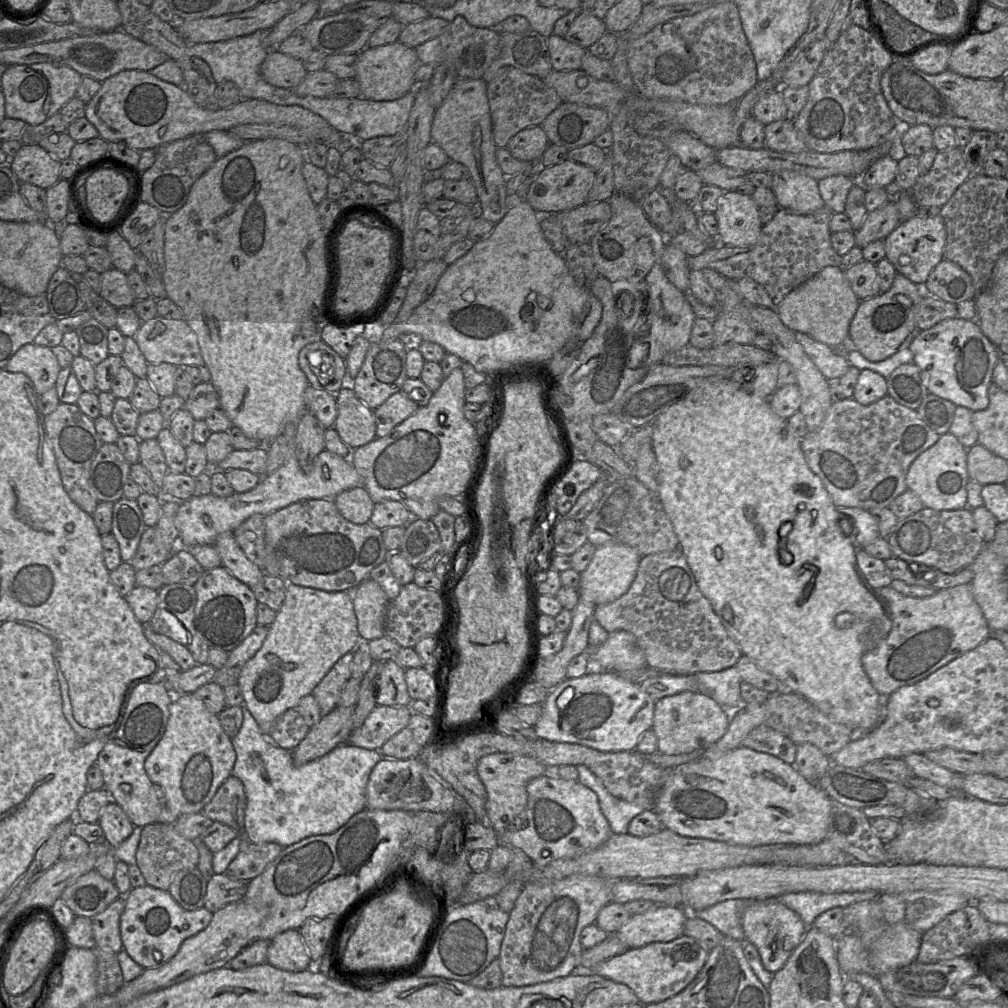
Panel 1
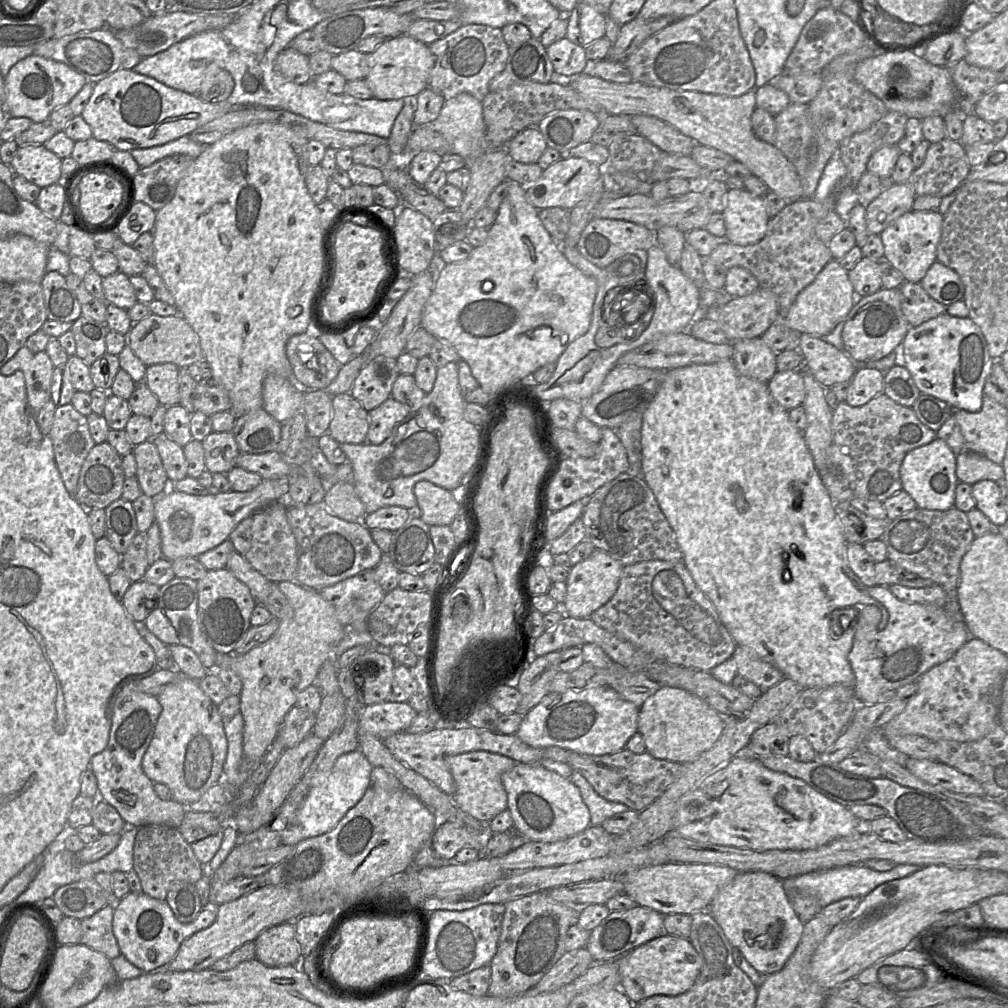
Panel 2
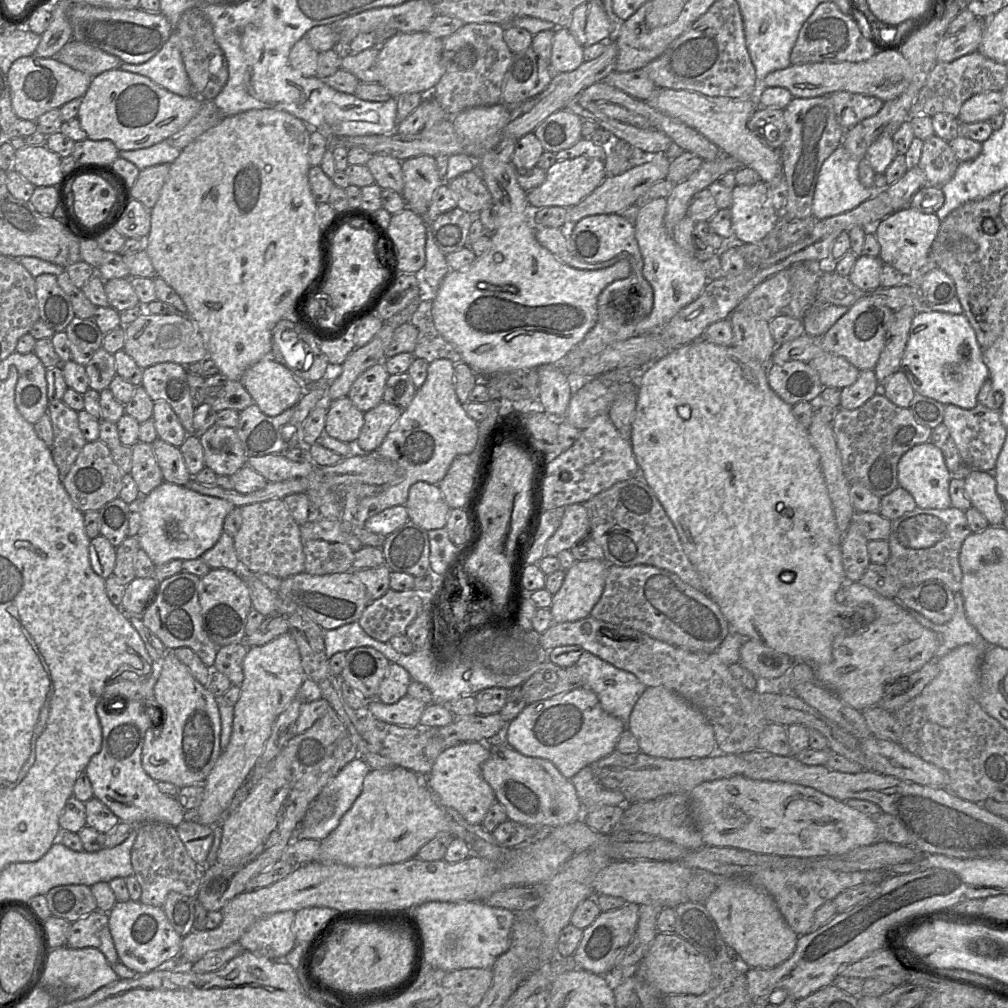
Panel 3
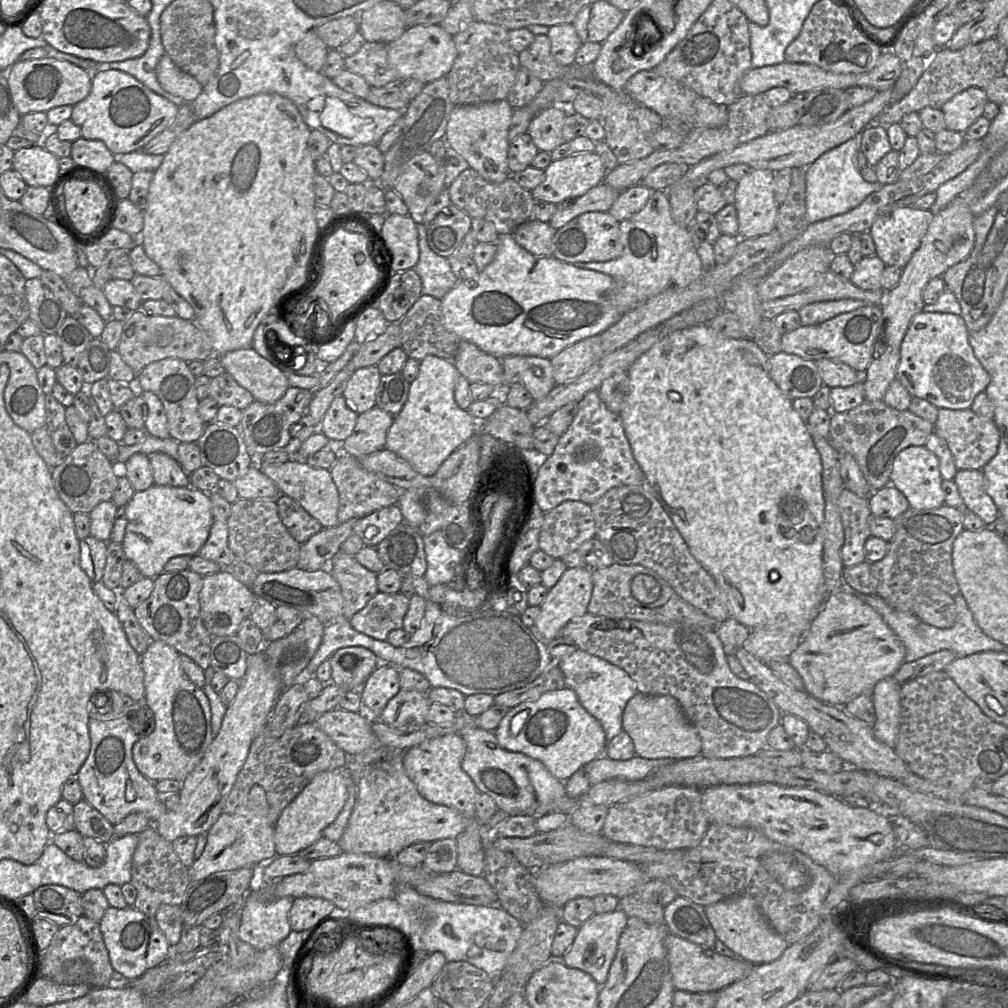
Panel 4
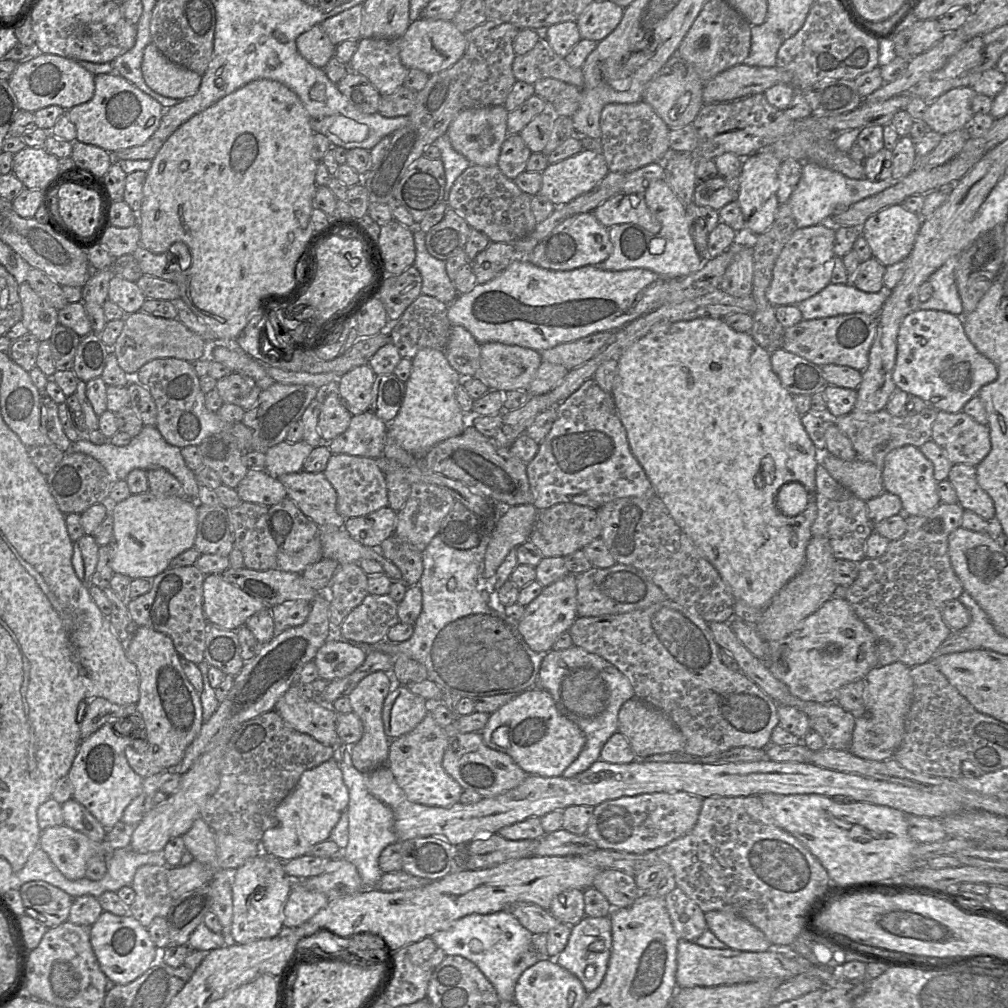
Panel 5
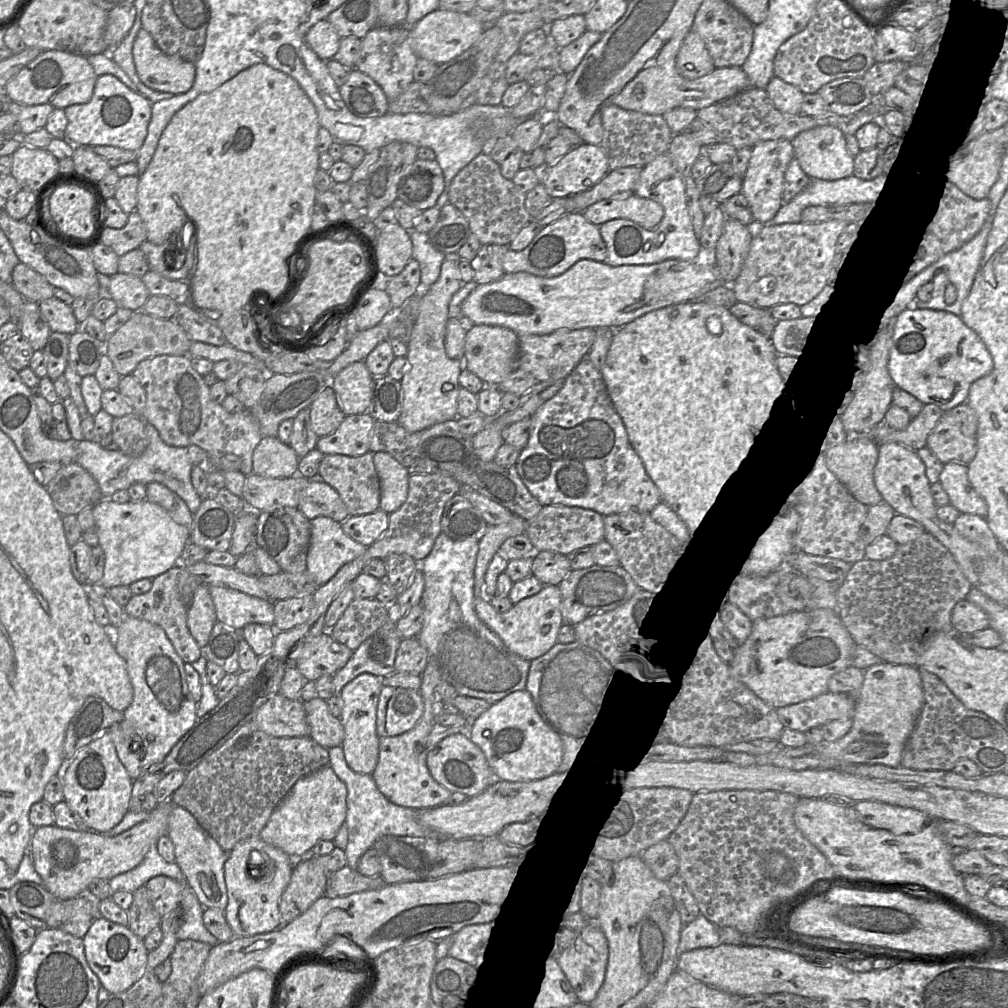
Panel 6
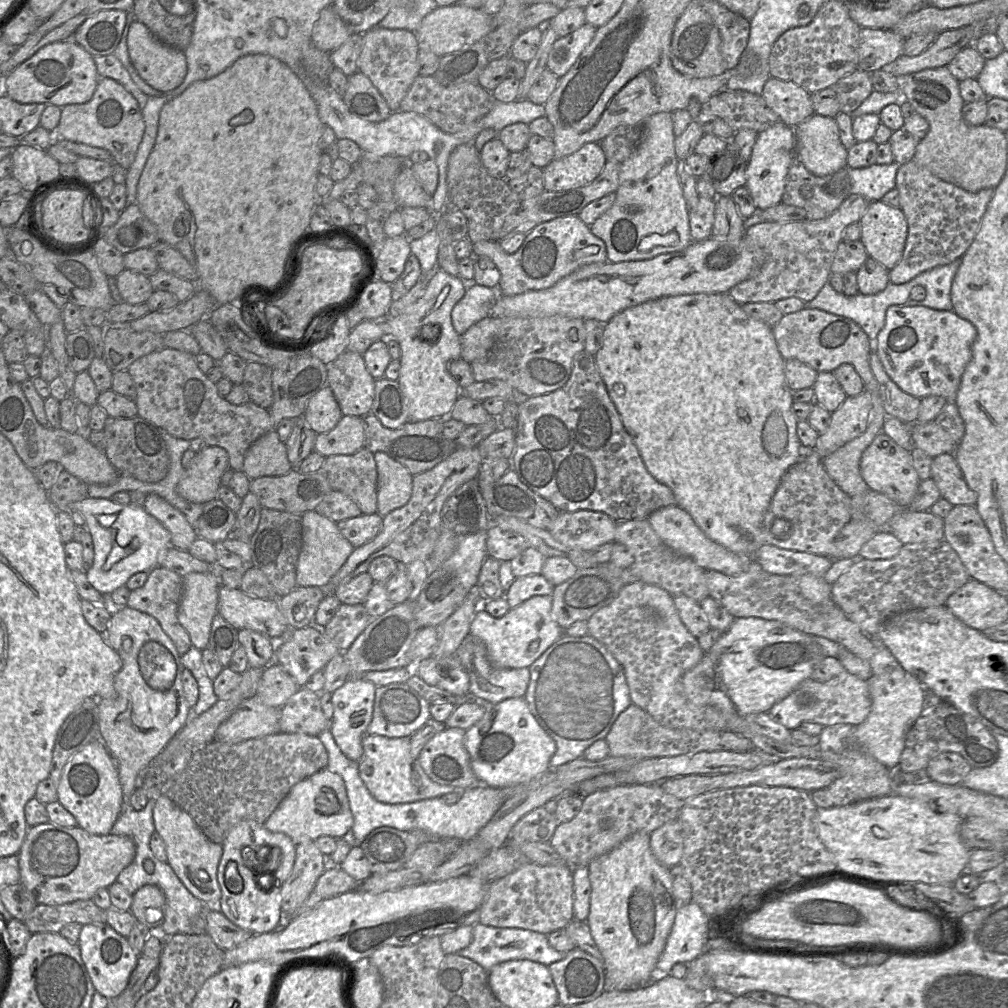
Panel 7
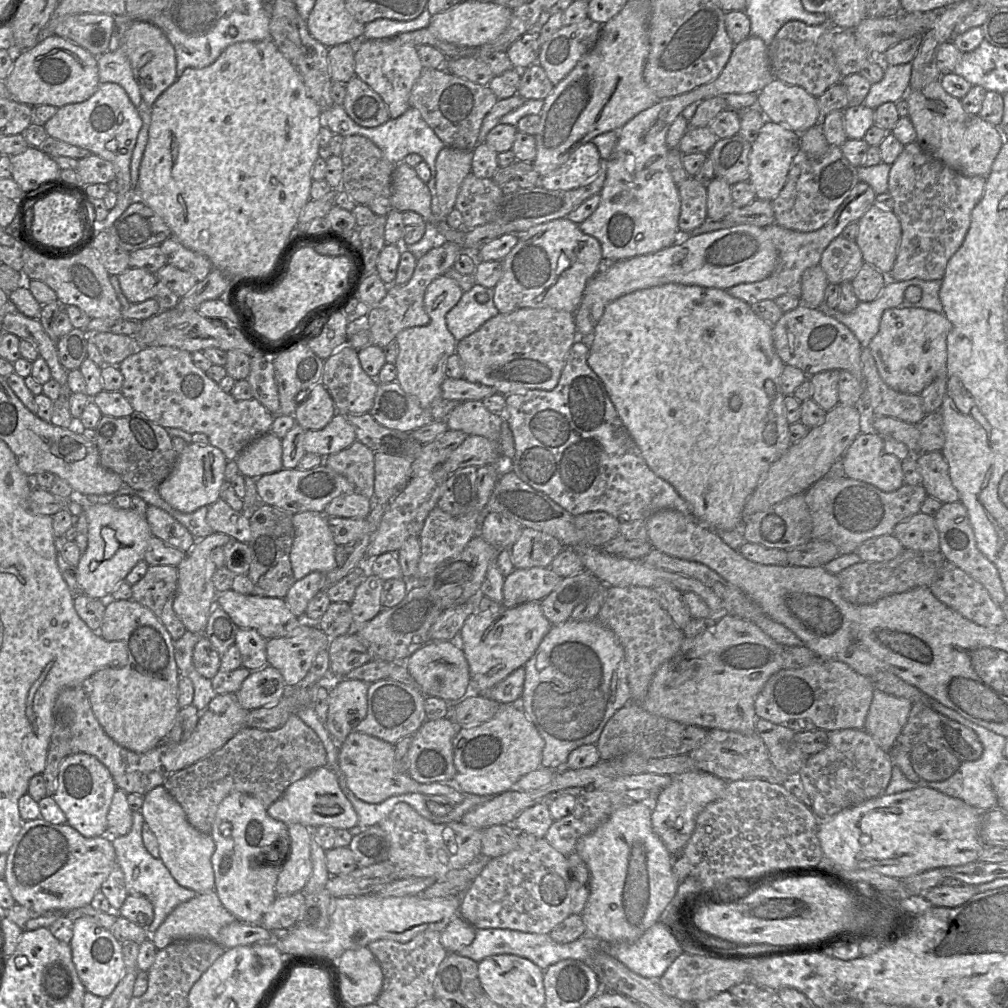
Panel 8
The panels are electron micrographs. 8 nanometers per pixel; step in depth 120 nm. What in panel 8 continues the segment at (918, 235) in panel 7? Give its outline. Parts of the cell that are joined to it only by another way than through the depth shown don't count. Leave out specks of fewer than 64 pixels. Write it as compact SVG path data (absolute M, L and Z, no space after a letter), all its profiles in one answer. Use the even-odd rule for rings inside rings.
M918 142L905 145L902 153L891 165L889 174L888 192L894 199L893 211L902 226L902 238L891 272L895 281L914 278L927 281L943 279L949 260L964 242L971 225L972 211L981 201L986 184L986 177L966 176L955 171L924 150Z

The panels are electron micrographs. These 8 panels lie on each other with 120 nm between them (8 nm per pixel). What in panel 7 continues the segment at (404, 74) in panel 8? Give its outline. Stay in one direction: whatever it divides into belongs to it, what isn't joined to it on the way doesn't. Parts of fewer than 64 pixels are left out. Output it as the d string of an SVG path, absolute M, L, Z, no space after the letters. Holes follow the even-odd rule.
M374 27L362 35L358 71L371 80L392 112L400 110L403 98L419 75L419 49L420 42L416 33L404 29Z

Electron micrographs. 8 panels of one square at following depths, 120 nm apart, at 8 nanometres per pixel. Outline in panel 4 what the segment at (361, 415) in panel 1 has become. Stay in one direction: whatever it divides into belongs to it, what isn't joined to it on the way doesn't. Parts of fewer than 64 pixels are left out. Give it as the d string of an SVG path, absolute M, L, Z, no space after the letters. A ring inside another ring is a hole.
M343 395L333 399L319 424L319 430L331 441L332 445L342 444L356 425L358 413Z

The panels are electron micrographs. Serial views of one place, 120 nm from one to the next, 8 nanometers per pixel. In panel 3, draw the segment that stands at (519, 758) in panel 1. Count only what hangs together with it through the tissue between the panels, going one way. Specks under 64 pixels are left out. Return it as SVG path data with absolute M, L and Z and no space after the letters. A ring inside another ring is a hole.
M476 741L458 743L438 756L430 774L426 777L427 786L437 795L440 803L455 809L471 824L482 824L486 813L497 800L481 770L489 756L490 749L486 743Z

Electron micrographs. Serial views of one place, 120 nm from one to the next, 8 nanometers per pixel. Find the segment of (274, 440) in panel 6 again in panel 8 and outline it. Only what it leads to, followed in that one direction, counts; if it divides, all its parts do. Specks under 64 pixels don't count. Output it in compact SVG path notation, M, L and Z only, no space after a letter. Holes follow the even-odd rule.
M268 432L251 442L235 459L239 473L259 478L283 469L281 440Z

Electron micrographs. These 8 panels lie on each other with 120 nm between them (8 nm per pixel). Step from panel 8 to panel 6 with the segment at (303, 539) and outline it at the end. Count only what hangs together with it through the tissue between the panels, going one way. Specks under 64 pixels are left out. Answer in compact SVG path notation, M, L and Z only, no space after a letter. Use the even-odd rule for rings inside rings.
M319 516L310 520L311 536L306 571L317 584L328 582L346 563L365 553L367 547L348 536L341 523Z

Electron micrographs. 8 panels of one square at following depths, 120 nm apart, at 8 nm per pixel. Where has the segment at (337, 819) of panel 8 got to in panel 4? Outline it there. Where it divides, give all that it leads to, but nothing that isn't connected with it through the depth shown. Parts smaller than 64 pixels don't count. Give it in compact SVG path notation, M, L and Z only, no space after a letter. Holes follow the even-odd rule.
M344 770L318 773L301 793L282 811L274 825L274 843L277 856L295 855L323 837L323 831L332 824L348 799L348 777Z

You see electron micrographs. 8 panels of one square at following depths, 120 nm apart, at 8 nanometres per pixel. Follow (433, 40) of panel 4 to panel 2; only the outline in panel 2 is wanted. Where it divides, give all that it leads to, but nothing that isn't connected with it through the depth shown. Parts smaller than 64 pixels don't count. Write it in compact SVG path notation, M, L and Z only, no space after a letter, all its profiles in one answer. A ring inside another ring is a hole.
M408 34L387 38L372 53L367 54L368 74L365 78L373 97L380 100L417 97L429 86L435 57L429 45Z

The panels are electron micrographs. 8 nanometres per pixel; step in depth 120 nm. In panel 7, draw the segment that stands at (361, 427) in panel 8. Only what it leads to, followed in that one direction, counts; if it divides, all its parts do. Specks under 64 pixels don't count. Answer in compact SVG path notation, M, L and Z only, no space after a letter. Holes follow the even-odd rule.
M371 412L365 415L363 420L364 447L372 453L378 451L386 453L405 466L413 476L432 469L457 449L456 441L443 435L441 419L409 421L396 429L385 427Z

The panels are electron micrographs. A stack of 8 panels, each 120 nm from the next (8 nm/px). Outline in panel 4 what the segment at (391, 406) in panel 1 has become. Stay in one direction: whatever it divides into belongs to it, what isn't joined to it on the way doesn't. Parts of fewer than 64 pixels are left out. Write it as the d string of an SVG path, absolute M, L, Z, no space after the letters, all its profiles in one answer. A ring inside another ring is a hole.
M379 407L359 414L352 434L342 444L334 445L341 453L361 458L385 449L387 432L394 415Z

